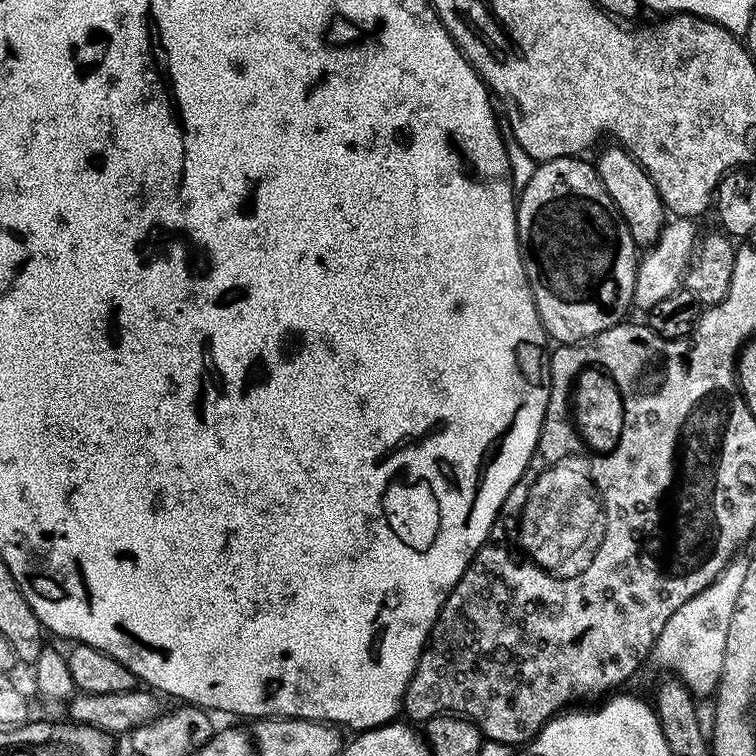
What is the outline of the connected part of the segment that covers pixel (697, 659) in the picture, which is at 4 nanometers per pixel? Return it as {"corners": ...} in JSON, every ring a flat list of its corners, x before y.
{"corners":[[734,558,731,562,720,571,715,582,706,586,694,598,682,602,674,614,670,614,666,626,662,626,662,634,658,634,655,644,652,646,650,653,651,659,657,660,664,668,669,668,671,675,680,679,687,686,693,697,700,696,711,697,716,691,716,686,720,682,722,674,722,658,726,654,726,633,730,627,730,618,734,614,734,602,738,602,738,594,742,590,742,581,746,578,747,559]]}

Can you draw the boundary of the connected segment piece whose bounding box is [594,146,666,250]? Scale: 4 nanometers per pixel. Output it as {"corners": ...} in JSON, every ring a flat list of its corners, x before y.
{"corners":[[611,147,602,149,600,157,595,157,596,173,602,186,606,186,606,194,610,194,618,214,622,214,622,218,630,230,630,238,634,238,637,249,647,250,655,244,656,239,660,237,660,231,665,226,666,209,664,203,654,182,648,177,647,170,624,148]]}

